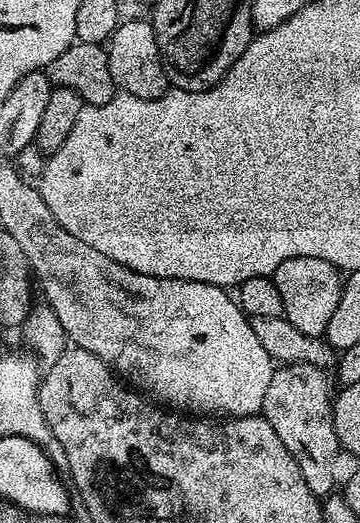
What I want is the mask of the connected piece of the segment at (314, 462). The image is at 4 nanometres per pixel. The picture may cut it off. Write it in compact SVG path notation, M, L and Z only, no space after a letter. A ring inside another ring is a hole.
M284 364L276 367L273 378L269 378L269 390L265 390L265 402L263 403L262 416L273 426L277 438L281 438L281 443L285 445L285 450L293 454L293 462L301 466L301 474L305 482L309 482L309 490L320 498L332 495L335 484L335 463L341 457L339 439L335 429L335 419L331 413L333 407L333 388L327 381L328 373L324 369L309 364Z

